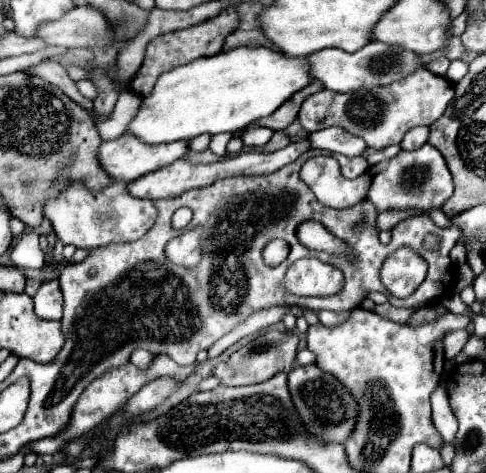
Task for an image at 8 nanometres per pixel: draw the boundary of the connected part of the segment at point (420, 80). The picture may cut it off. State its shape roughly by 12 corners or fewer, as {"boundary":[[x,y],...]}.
{"boundary":[[425,67],[387,87],[323,89],[307,133],[341,127],[371,149],[445,113],[455,87]]}

